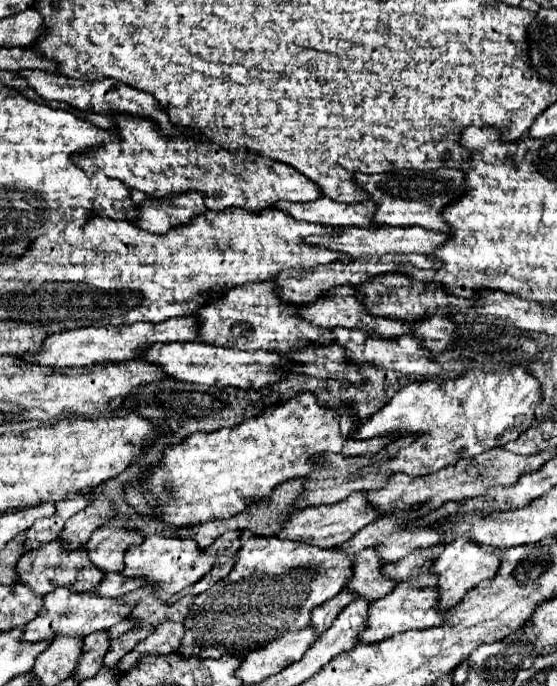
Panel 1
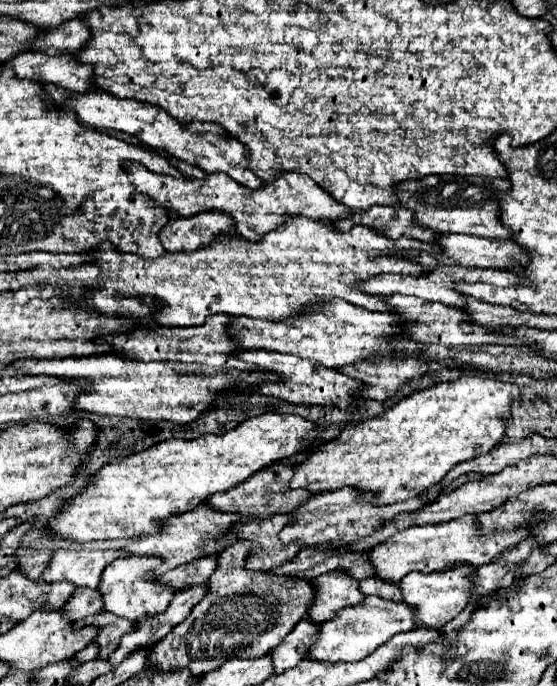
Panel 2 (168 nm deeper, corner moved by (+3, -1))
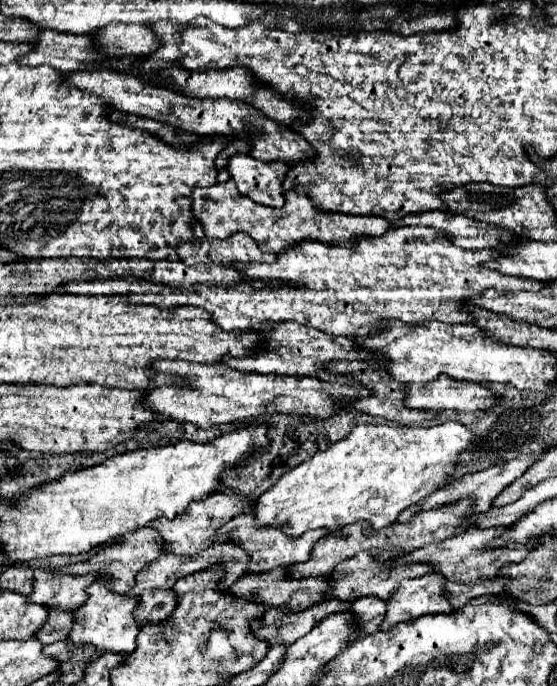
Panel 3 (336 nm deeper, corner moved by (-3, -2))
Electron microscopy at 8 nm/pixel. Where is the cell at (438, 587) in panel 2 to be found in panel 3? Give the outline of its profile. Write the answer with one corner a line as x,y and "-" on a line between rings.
428,573
402,581
394,595
388,599
390,611
386,611
386,619
380,629
392,629
402,621
412,621
422,615
450,615
454,609
450,597
444,595
446,583
448,579
442,573

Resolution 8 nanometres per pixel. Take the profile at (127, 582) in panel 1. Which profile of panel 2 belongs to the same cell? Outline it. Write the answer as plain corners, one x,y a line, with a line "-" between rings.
78,588
72,592
70,600
64,604
64,614
66,618
70,618
70,622
78,622
86,616
98,614
102,608
102,598
98,594
98,590
90,590
90,588

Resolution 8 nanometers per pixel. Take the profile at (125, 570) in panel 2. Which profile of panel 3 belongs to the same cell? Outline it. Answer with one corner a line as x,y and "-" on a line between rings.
98,577
86,591
88,601
76,611
76,623
68,635
74,643
92,643
100,653
116,651
116,653
132,653
136,647
136,637
140,633
140,625
132,617
136,609
140,609
138,597
128,597
110,591
110,577

